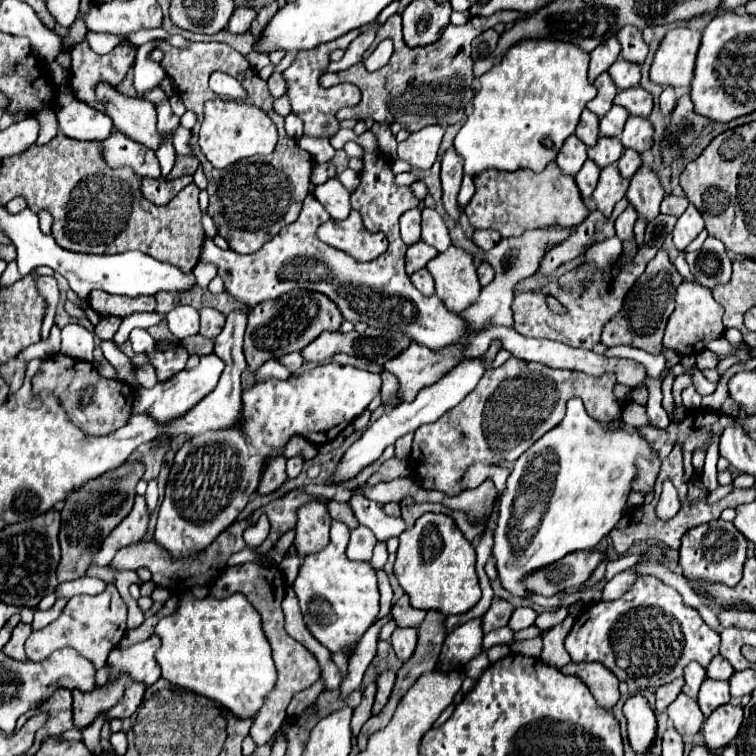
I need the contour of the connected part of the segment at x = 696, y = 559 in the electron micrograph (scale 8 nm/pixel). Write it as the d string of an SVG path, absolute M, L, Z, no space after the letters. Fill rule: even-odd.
M710 521L704 525L698 525L696 529L690 529L682 537L680 547L680 567L684 569L684 577L694 579L706 579L706 581L718 581L728 587L734 587L742 577L742 565L746 561L746 541L740 537L740 531L726 521Z

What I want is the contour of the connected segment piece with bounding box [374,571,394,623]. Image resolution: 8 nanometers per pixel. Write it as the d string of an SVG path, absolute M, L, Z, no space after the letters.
M378 571L378 589L380 589L380 615L374 619L374 623L390 613L390 601L394 597L392 595L392 587L390 587L388 577L386 577L384 571Z

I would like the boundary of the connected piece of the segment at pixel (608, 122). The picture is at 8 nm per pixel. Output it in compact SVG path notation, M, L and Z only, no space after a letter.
M612 107L602 119L600 119L600 133L620 133L624 129L624 123L628 119L628 111L620 107Z

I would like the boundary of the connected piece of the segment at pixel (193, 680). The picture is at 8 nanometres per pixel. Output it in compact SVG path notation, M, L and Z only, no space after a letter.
M184 593L176 611L160 619L156 635L162 641L156 651L162 677L172 685L218 701L238 717L254 717L266 693L272 691L276 667L262 633L260 615L240 593L228 599L196 599L192 593Z

